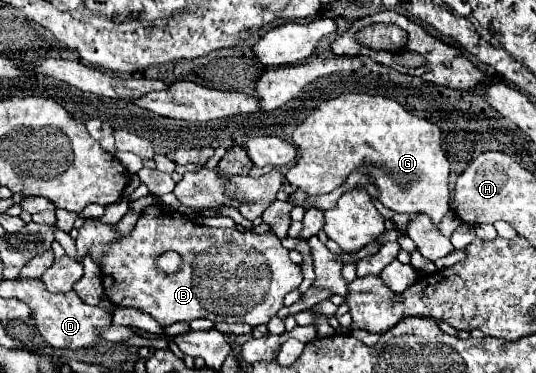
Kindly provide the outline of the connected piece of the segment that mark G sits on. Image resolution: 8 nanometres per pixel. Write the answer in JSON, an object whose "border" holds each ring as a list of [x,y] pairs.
{"border":[[[341,94],[321,101],[315,108],[312,108],[311,102],[307,110],[309,112],[303,114],[307,120],[293,132],[293,144],[299,150],[299,160],[295,160],[295,164],[285,172],[289,184],[305,190],[307,194],[325,194],[335,190],[349,176],[349,172],[363,170],[375,178],[379,200],[393,212],[423,212],[433,220],[433,224],[443,220],[449,212],[449,160],[441,150],[441,130],[435,124],[407,112],[401,104],[380,95]]]}

